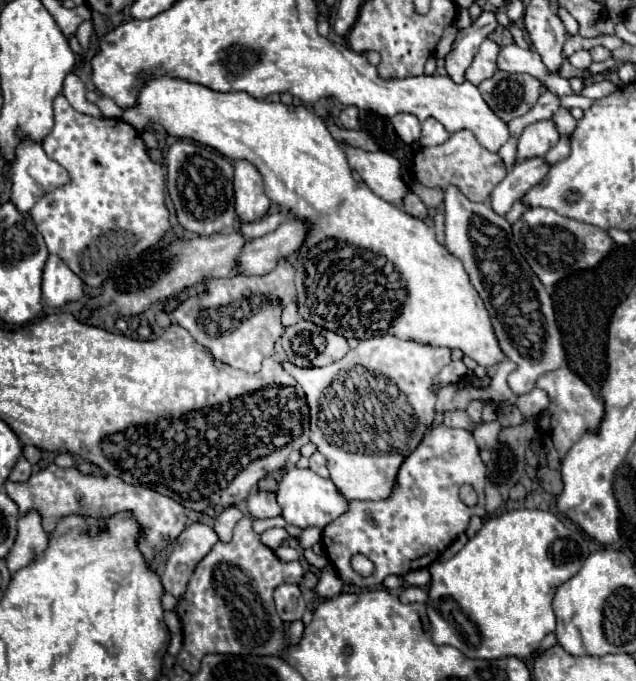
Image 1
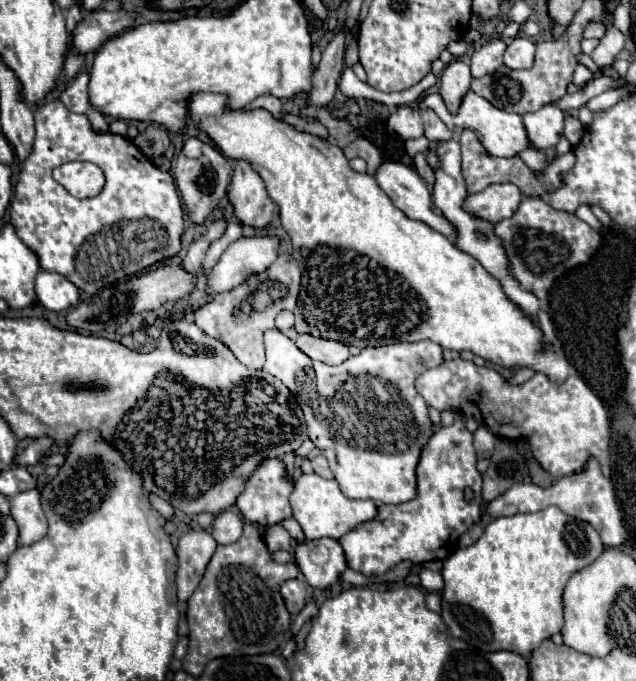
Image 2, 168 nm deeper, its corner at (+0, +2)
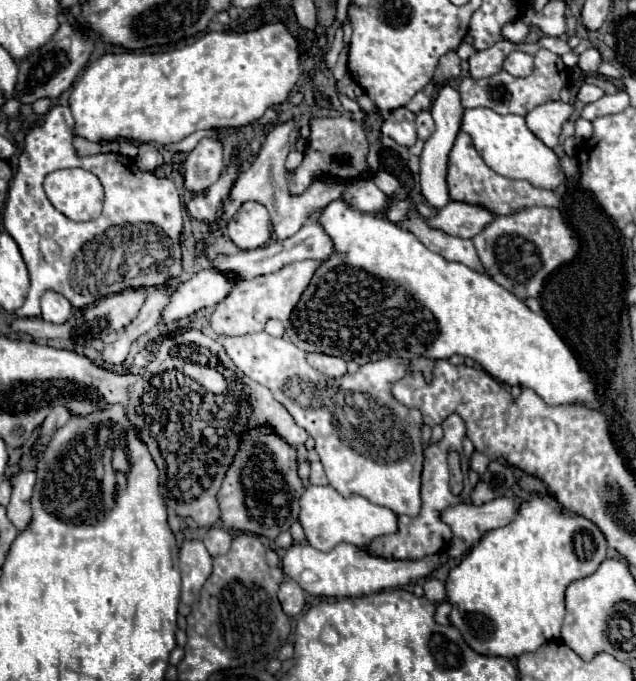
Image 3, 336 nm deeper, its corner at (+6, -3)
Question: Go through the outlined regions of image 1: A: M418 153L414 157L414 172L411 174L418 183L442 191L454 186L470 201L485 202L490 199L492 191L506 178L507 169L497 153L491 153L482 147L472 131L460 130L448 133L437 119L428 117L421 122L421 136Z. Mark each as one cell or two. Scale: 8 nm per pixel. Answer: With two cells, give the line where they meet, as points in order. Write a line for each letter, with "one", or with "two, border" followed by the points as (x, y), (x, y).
A: two, border (450, 133), (440, 144), (418, 147)

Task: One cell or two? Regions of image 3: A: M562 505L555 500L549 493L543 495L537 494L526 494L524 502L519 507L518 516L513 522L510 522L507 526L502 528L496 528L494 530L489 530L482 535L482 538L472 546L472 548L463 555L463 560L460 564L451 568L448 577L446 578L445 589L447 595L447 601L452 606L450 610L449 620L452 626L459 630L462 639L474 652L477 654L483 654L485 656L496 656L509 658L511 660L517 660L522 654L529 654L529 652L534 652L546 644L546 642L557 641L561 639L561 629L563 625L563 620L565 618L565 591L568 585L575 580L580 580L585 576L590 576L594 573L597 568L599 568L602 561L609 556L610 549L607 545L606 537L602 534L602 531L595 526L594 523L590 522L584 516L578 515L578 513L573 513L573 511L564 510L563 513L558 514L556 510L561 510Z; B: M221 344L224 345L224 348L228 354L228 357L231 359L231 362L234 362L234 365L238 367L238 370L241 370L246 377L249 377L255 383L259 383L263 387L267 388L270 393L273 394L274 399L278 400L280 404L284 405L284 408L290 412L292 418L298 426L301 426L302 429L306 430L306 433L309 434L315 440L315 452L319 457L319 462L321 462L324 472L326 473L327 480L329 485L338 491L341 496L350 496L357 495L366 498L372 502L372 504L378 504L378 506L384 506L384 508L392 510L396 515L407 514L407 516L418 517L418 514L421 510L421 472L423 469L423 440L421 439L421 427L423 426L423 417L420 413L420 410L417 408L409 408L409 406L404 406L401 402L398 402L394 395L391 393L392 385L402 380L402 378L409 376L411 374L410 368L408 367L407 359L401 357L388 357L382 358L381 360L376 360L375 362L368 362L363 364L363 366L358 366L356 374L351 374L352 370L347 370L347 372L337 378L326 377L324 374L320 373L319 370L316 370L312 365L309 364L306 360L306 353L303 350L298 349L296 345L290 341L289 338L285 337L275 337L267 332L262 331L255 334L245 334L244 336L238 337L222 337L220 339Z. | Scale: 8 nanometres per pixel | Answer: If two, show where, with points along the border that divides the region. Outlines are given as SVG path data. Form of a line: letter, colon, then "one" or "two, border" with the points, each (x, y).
A: one
B: one

